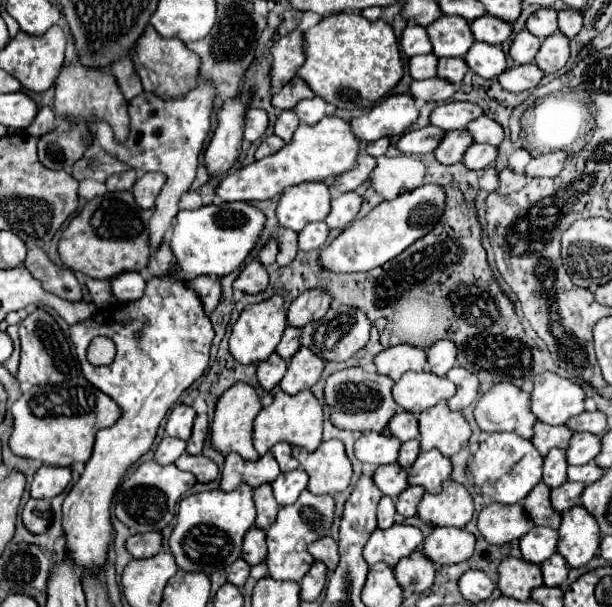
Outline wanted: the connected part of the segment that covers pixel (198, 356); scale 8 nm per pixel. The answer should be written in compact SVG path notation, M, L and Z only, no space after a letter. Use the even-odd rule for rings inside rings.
M178 270L176 274L164 276L164 278L148 278L148 286L144 296L138 302L128 304L126 308L110 308L110 310L100 310L96 312L90 320L80 322L76 326L70 326L70 338L76 344L78 360L82 364L82 374L86 376L88 382L92 382L98 390L108 394L122 410L122 416L118 422L110 428L104 428L96 434L96 444L90 460L86 462L86 468L78 480L78 484L72 488L72 492L64 500L64 534L66 534L66 552L70 552L70 558L80 566L80 568L90 568L90 570L100 570L104 560L110 556L110 546L112 546L112 522L110 522L110 504L114 498L114 492L126 474L126 470L150 450L156 430L172 404L180 398L180 394L196 380L202 376L202 372L208 366L208 356L210 356L210 344L214 338L214 330L210 324L210 318L204 316L204 308L200 304L198 294L184 284L184 276ZM94 336L106 336L112 338L116 344L116 360L106 366L94 366L86 358L86 350Z

